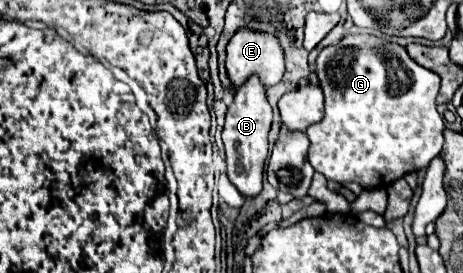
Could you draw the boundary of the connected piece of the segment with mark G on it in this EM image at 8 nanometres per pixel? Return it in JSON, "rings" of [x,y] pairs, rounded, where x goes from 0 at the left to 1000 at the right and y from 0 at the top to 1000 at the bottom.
{"rings":[[[752,125],[726,161],[695,176],[683,212],[683,278],[704,374],[691,454],[661,476],[661,498],[670,505],[665,586],[704,659],[734,674],[769,667],[790,696],[838,689],[881,630],[920,615],[929,586],[950,564],[959,527],[959,447],[942,403],[950,278],[898,234],[873,168],[803,125]]]}

